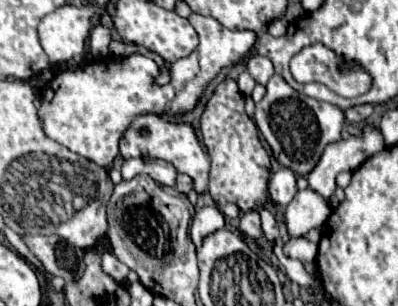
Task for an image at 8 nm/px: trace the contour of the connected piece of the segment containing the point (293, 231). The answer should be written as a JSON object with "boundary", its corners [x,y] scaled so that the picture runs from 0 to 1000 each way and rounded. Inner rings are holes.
{"boundary":[[[779,611],[749,624],[714,690],[724,761],[734,775],[764,775],[764,761],[774,761],[779,748],[809,742],[829,696],[834,683],[824,676],[824,657],[799,624]]]}

